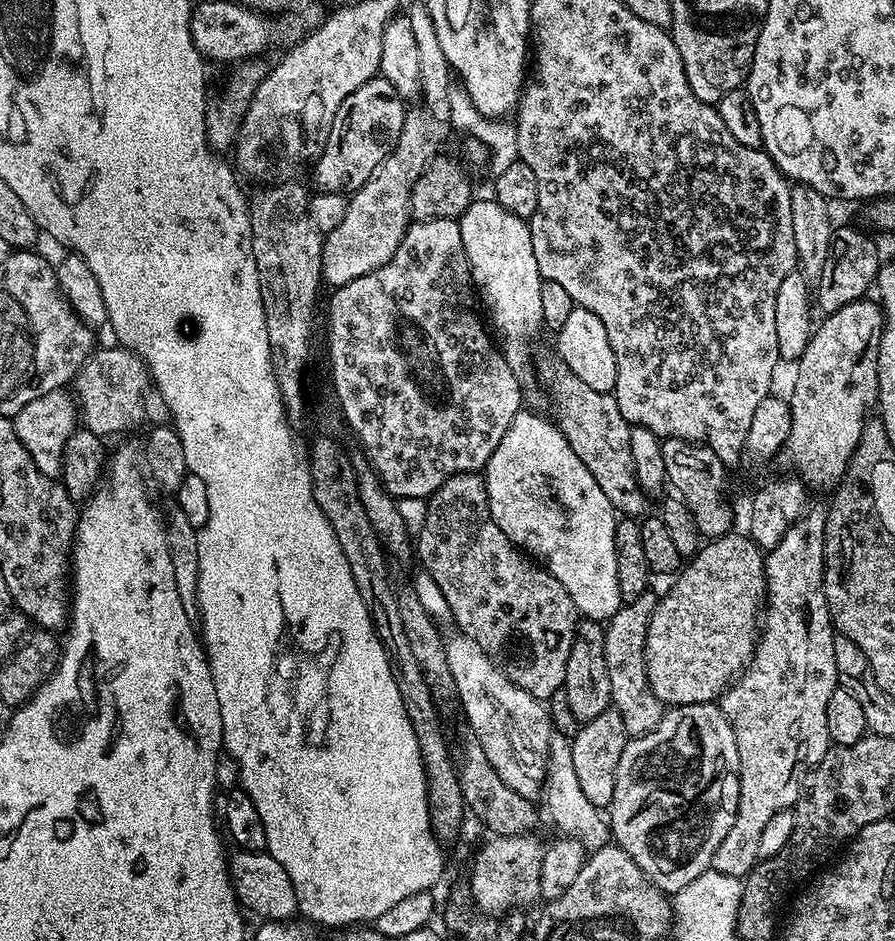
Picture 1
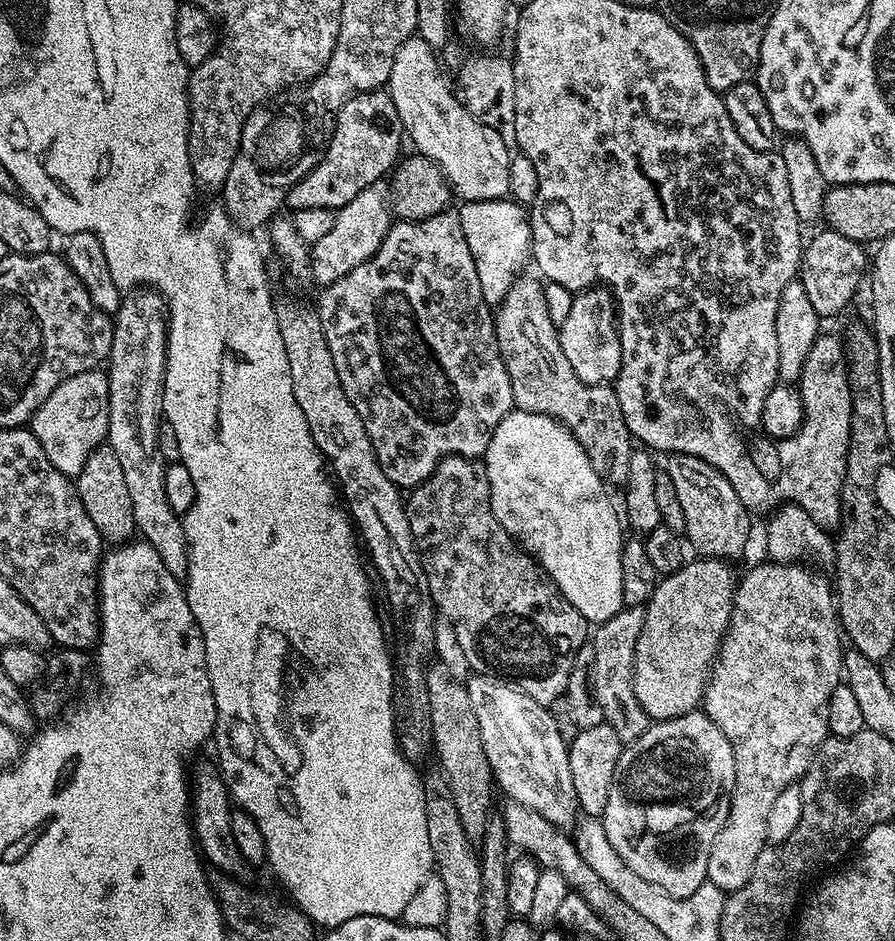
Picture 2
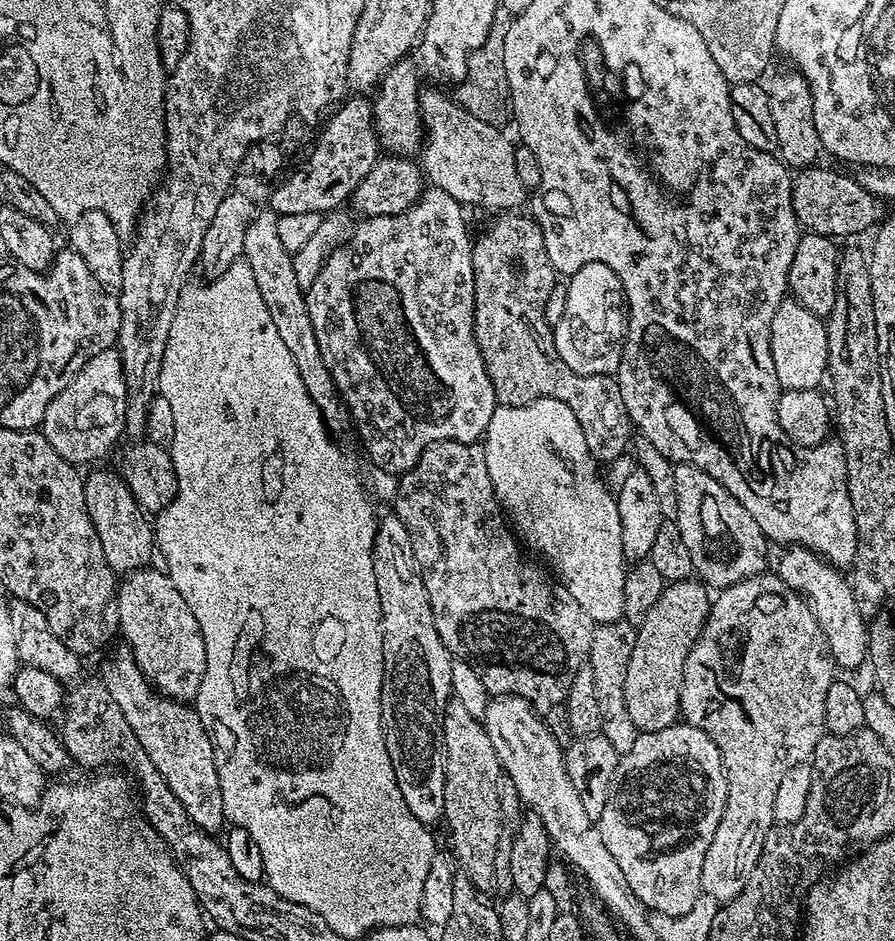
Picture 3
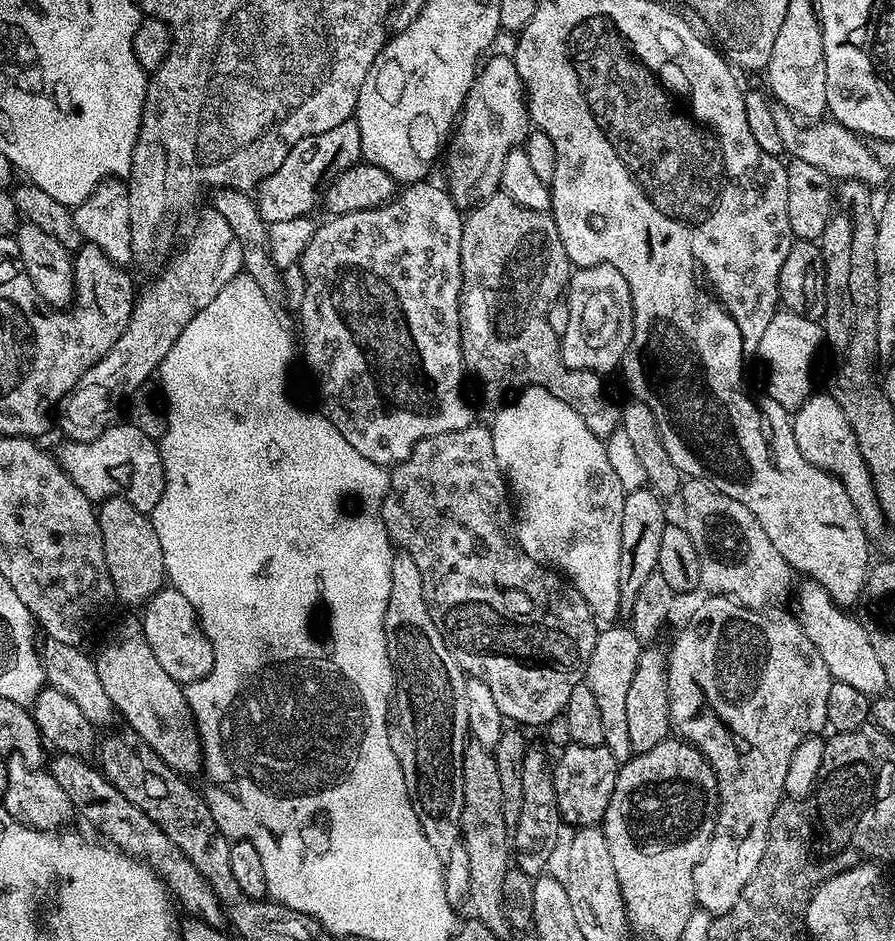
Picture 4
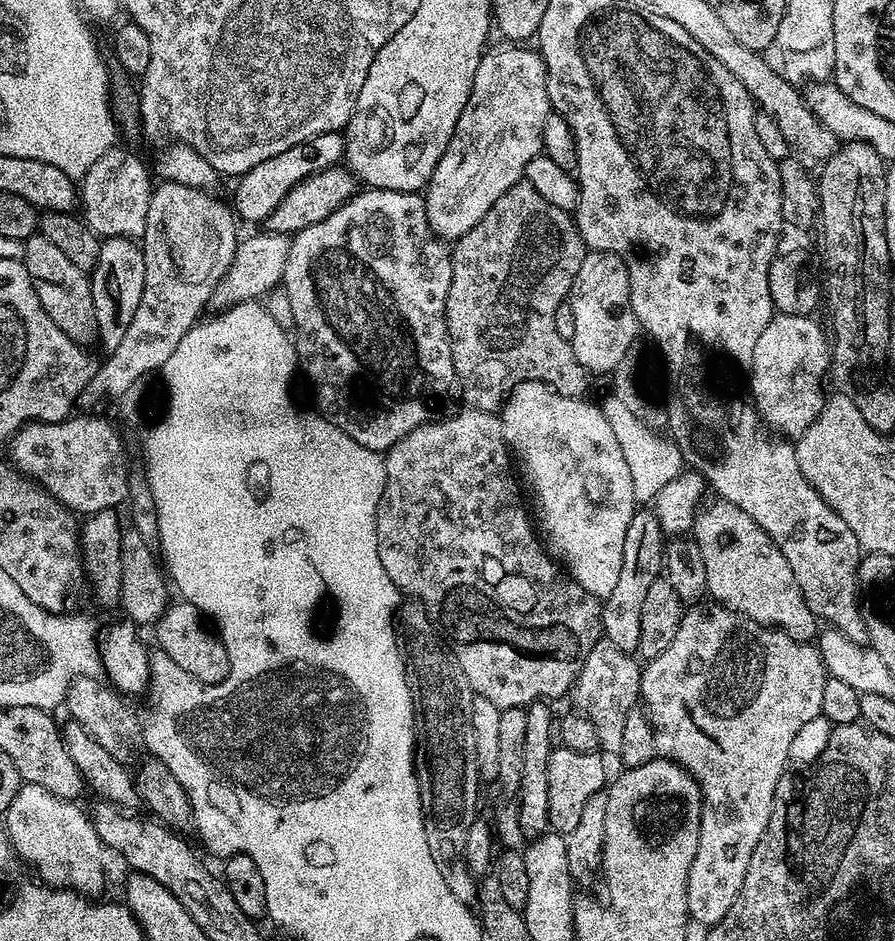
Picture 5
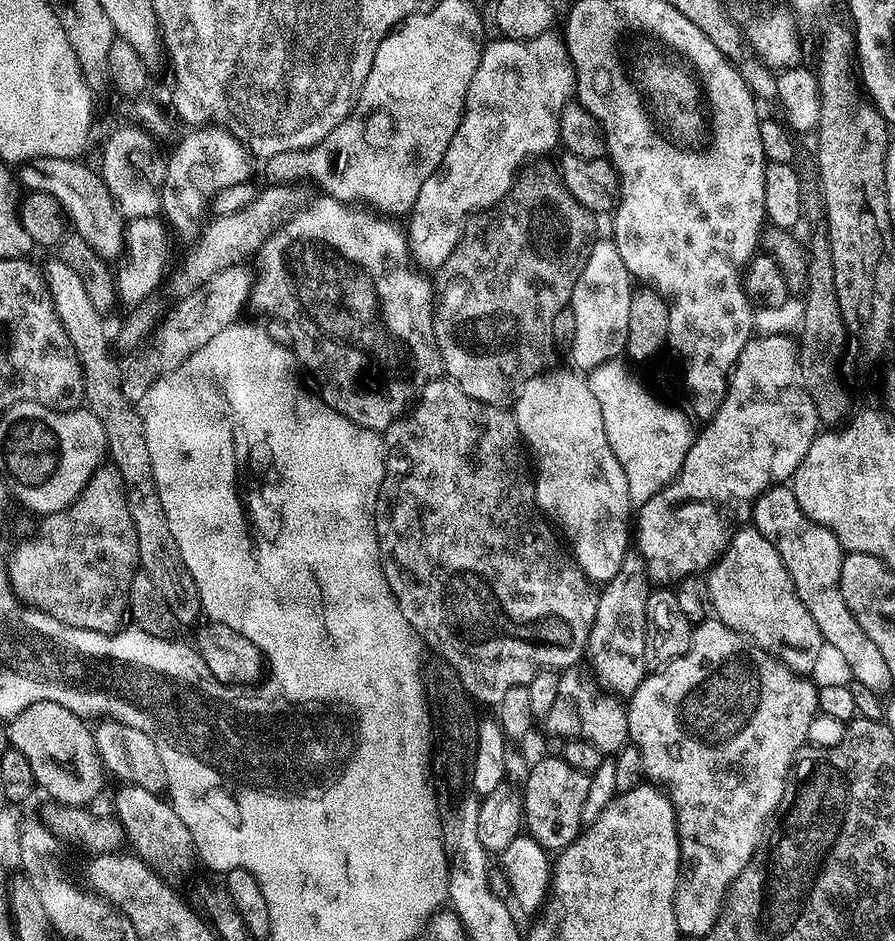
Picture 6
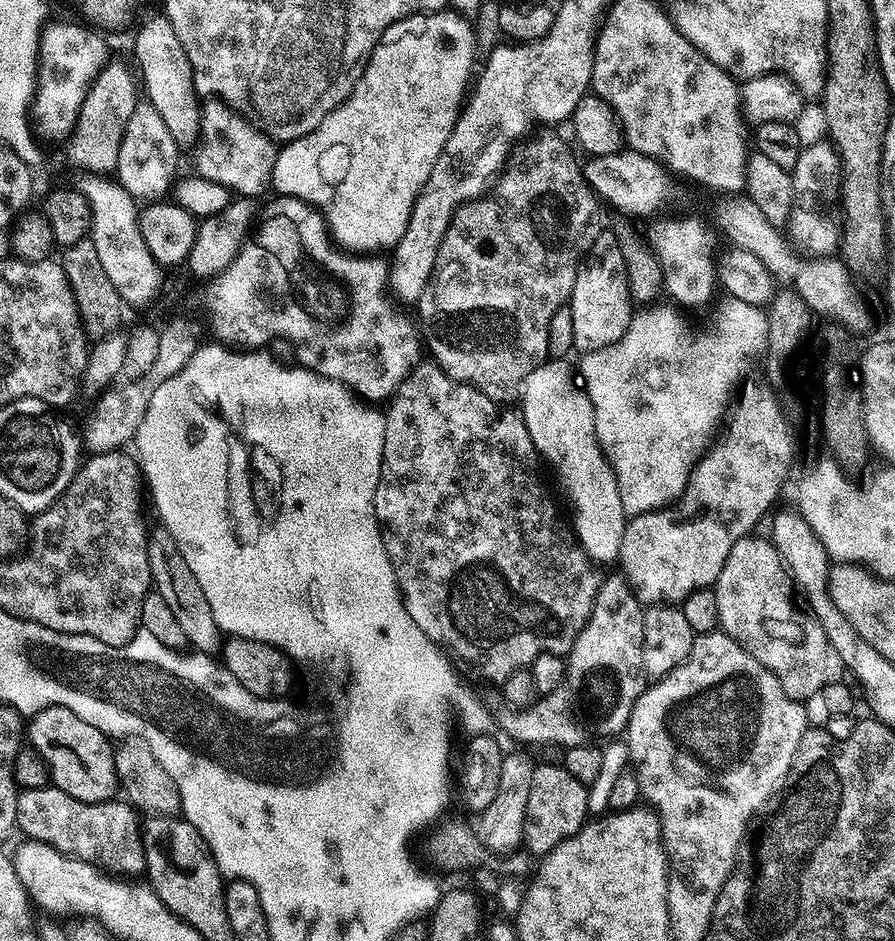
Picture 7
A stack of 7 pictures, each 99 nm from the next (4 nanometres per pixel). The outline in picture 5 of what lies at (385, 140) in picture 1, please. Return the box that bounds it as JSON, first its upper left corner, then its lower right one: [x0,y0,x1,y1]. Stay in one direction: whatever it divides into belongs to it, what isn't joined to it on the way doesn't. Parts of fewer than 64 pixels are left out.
[234,132,344,224]

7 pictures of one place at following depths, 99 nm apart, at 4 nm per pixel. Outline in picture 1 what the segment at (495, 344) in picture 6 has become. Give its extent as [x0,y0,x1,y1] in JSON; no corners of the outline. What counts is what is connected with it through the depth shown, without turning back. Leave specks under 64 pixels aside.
[535,354,645,518]

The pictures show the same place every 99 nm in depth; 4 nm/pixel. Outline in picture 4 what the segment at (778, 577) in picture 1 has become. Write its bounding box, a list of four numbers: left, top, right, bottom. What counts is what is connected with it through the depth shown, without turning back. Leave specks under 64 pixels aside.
[667,595,833,918]

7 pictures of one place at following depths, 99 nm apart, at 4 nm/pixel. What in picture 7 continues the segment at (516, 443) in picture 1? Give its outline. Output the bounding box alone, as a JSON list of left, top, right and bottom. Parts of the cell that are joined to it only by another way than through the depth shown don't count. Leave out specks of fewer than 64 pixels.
[522,358,626,566]

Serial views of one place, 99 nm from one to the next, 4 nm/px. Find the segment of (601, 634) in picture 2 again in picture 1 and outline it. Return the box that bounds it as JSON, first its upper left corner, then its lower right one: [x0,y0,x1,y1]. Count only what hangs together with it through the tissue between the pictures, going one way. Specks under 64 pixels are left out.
[604,590,666,737]

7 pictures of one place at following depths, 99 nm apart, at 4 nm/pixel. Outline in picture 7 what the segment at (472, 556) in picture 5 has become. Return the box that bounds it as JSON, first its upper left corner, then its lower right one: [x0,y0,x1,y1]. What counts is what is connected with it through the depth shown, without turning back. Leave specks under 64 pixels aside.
[374,362,602,682]

